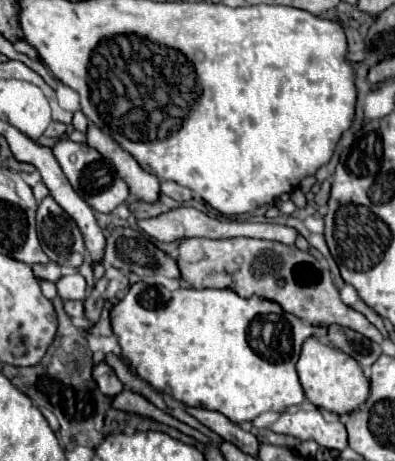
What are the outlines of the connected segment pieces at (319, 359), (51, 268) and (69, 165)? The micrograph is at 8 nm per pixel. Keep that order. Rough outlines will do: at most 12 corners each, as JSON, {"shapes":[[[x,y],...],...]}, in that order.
{"shapes":[[[304,341],[296,369],[306,399],[344,413],[368,399],[354,359]],[[56,263],[32,265],[38,281],[58,281],[62,269]],[[88,143],[52,147],[74,191],[110,213],[130,191]]]}

